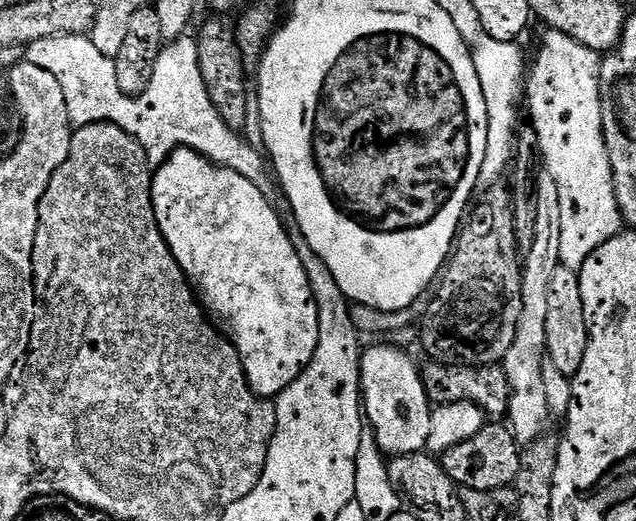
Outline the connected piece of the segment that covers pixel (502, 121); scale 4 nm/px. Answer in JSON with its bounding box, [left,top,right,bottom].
[469,33,523,188]

